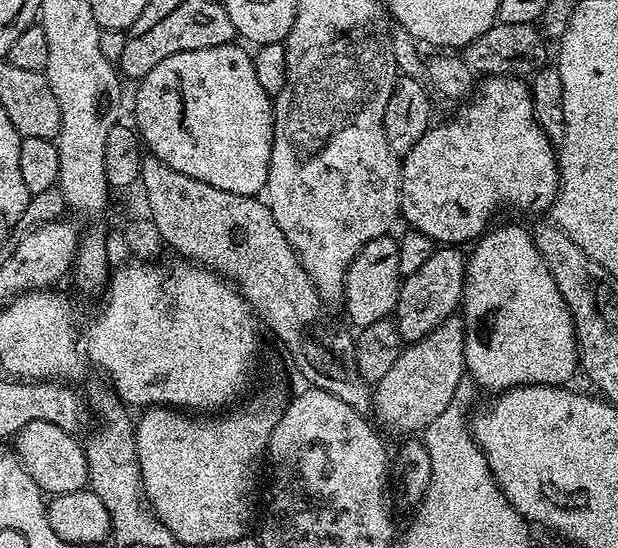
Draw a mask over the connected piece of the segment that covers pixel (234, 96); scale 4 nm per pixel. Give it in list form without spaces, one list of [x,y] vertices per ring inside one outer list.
[[[230,43],[179,51],[179,55],[167,55],[163,63],[151,67],[138,85],[135,128],[152,156],[182,175],[199,179],[199,183],[211,183],[219,191],[231,191],[231,195],[255,197],[264,190],[273,146],[273,101],[255,76],[250,50]]]

